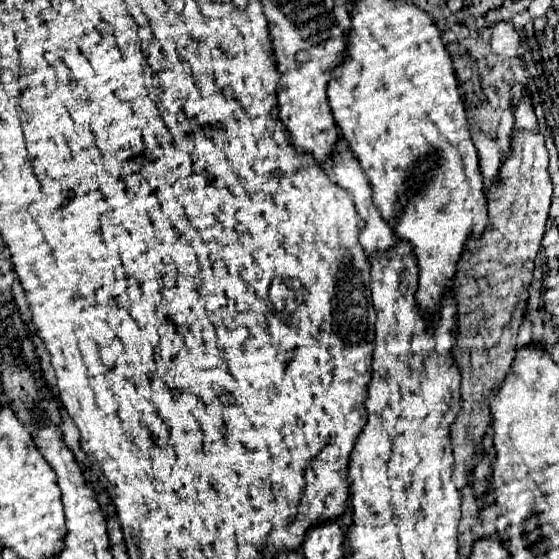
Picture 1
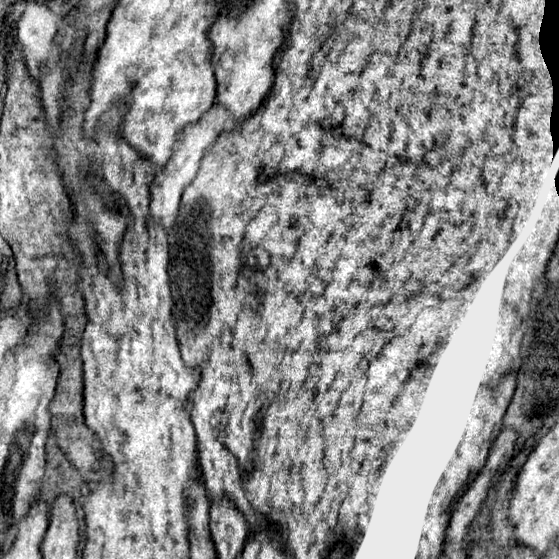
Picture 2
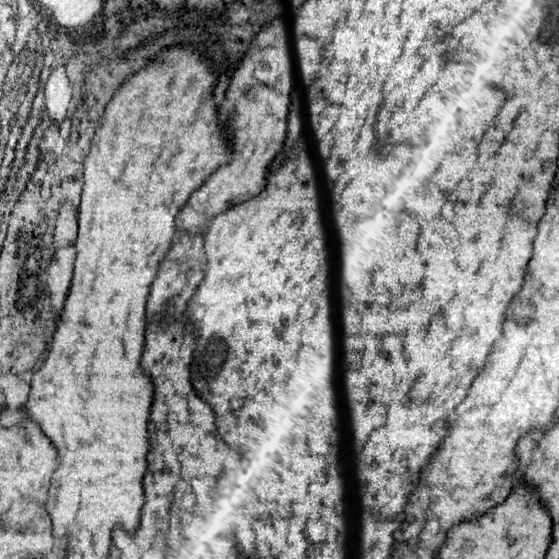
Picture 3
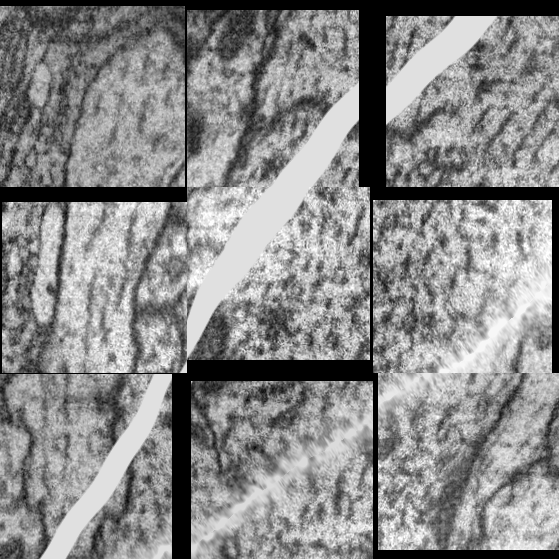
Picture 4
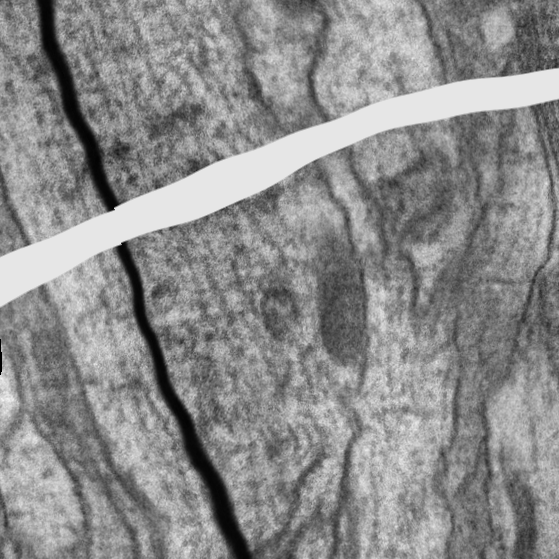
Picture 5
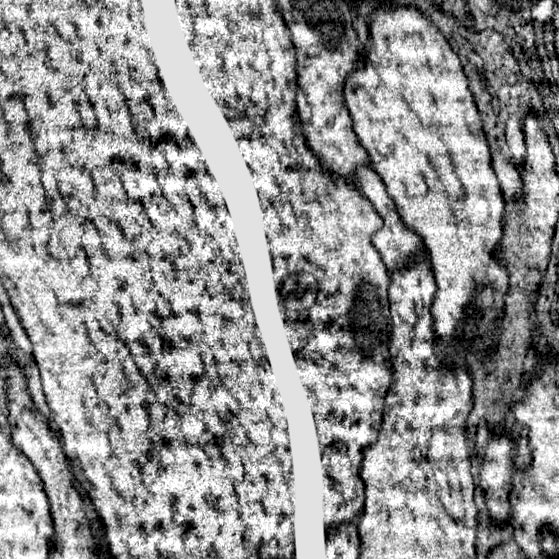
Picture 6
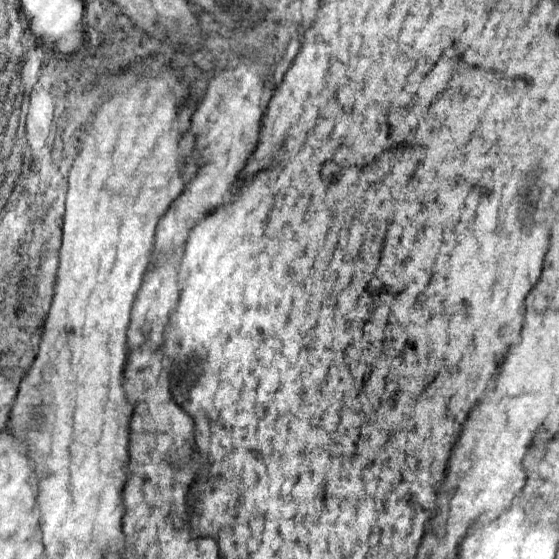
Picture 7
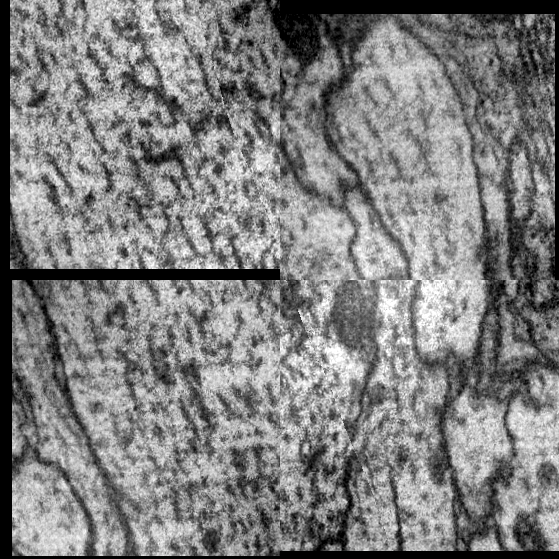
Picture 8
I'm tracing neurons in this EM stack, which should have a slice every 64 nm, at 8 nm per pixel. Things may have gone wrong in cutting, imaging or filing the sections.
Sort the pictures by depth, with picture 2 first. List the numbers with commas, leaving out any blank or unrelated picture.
2, 5, 1, 6, 8, 4, 3, 7

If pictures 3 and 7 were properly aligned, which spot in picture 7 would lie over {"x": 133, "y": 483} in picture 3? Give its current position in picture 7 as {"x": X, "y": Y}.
{"x": 116, "y": 492}

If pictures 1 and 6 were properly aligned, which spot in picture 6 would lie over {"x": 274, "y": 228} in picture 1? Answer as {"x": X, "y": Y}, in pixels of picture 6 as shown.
{"x": 288, "y": 224}

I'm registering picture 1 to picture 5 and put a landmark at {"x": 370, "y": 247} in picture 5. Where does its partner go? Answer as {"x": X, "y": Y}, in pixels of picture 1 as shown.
{"x": 375, "y": 232}

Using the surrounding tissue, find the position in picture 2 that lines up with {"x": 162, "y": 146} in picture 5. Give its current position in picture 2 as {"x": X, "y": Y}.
{"x": 357, "y": 155}

